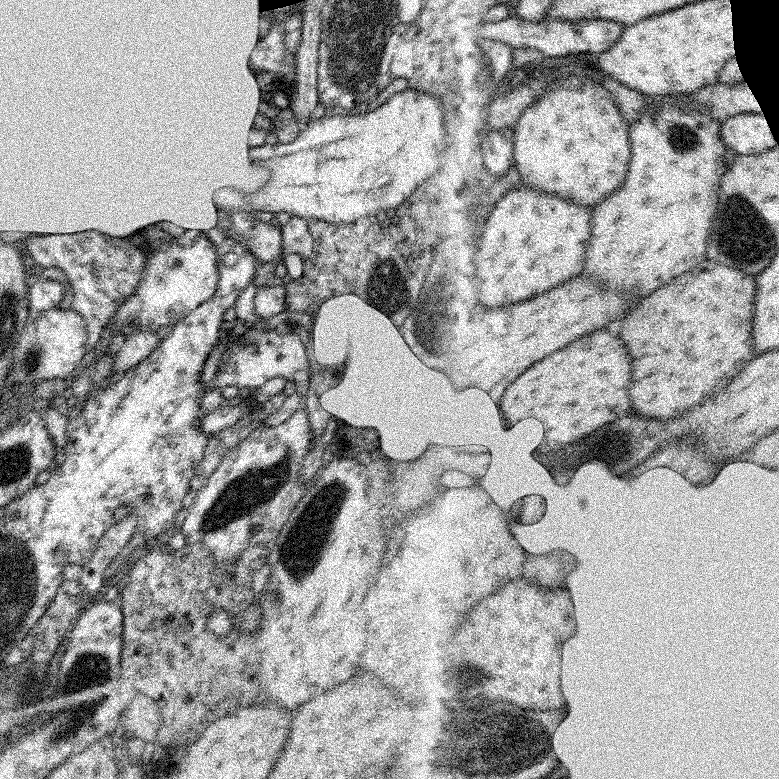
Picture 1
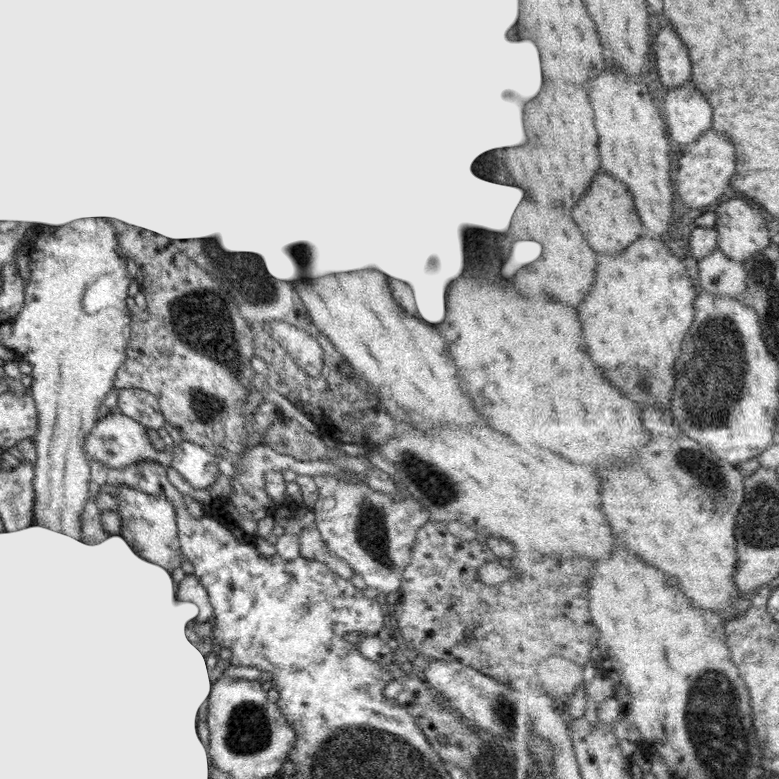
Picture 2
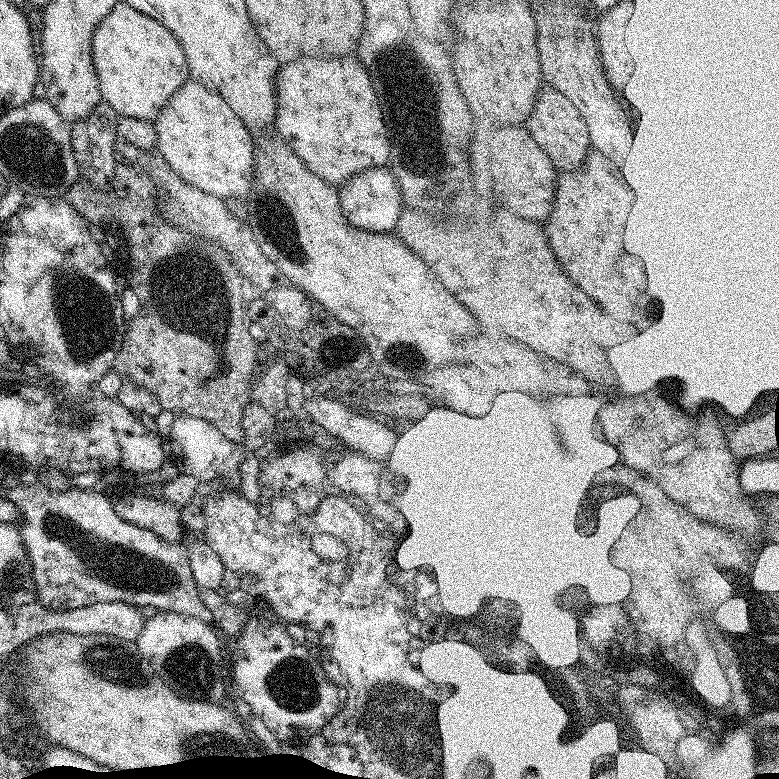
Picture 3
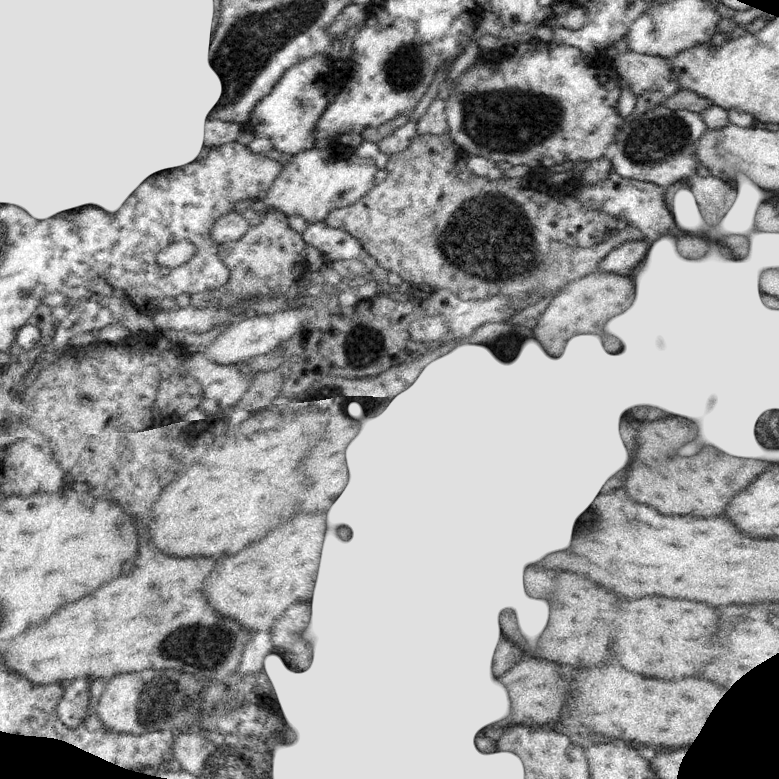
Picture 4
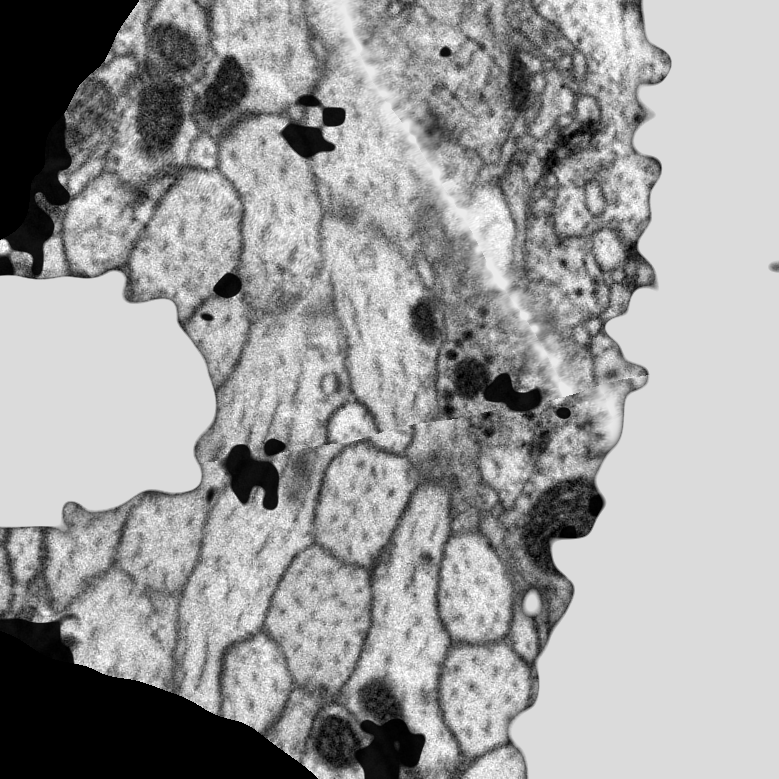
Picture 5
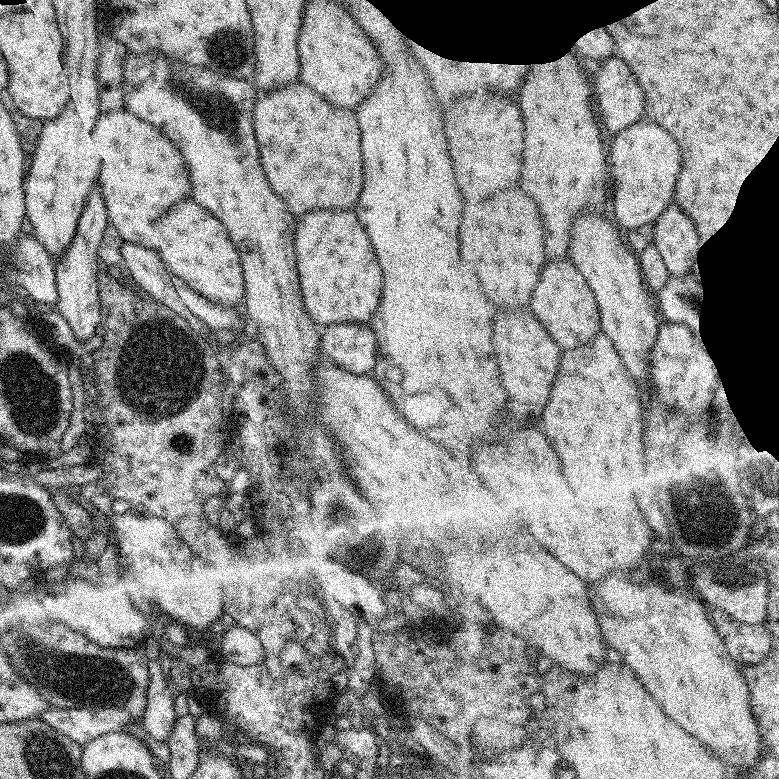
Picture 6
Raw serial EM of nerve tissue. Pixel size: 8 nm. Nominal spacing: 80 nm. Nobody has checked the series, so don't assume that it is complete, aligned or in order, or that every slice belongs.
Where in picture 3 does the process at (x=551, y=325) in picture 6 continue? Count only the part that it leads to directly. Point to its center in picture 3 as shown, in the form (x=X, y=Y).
(x=563, y=132)

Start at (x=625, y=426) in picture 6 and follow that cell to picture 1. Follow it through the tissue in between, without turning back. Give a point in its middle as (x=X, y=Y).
(x=533, y=651)

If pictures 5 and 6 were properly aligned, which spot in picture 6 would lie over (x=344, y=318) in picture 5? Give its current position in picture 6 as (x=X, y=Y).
(x=420, y=433)

